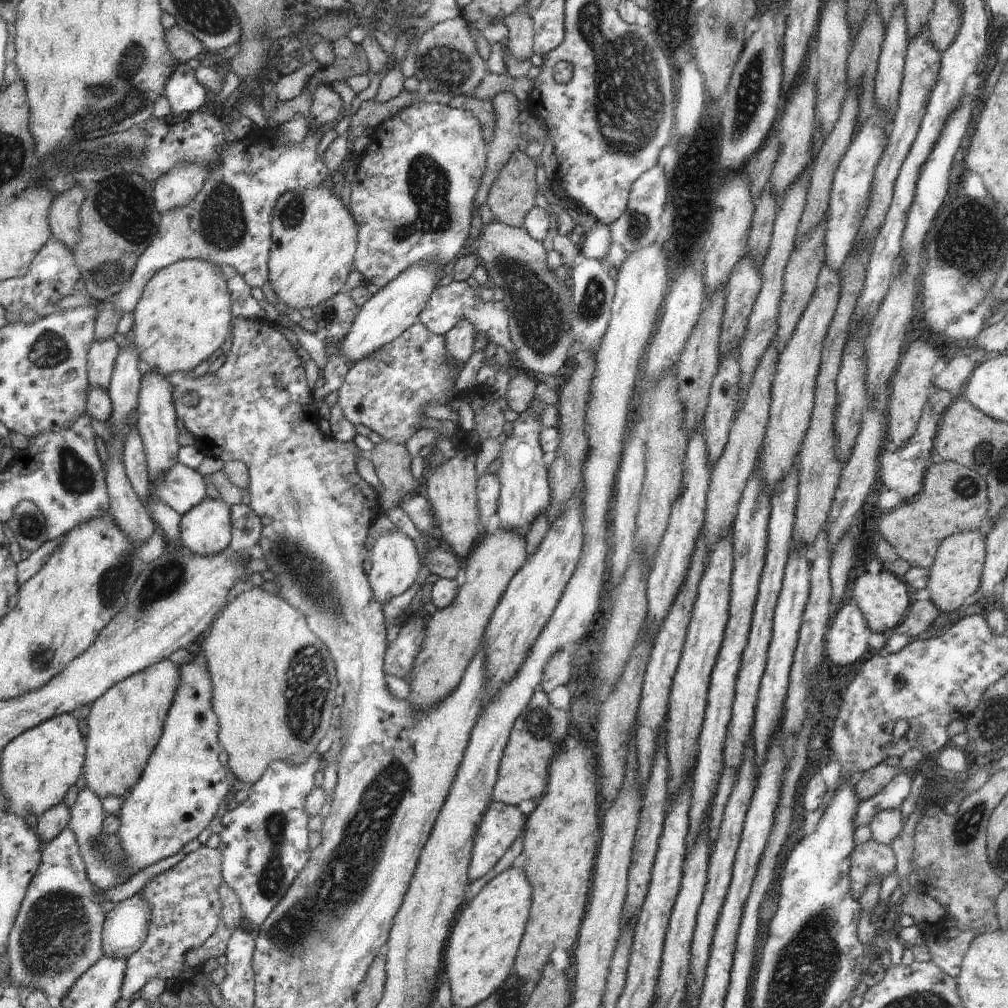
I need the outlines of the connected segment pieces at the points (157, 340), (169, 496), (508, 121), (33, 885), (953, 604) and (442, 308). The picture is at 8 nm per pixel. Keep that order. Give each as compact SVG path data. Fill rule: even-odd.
M182 259L160 269L146 283L142 298L134 311L131 334L140 362L148 364L151 371L168 377L175 372L189 372L208 360L226 342L231 333L233 314L227 280L216 265L202 259Z
M176 462L151 485L152 494L179 515L186 514L208 498L207 484L202 477L193 468Z
M511 92L495 95L491 101L495 108L496 122L492 142L488 144L486 168L475 196L476 205L487 202L489 190L502 167L510 160L520 144L521 133L518 116L518 99Z
M66 828L54 840L43 846L40 864L30 881L8 937L7 973L11 984L17 988L30 987L41 990L52 1003L59 1002L74 983L103 957L101 932L104 921L104 907L95 886L87 877L76 837Z
M964 531L946 537L938 547L935 559L931 564L927 588L930 600L941 613L950 614L958 610L966 600L971 600L980 586L980 577L985 559L986 539L978 531Z
M453 281L448 286L438 285L426 303L426 308L418 315L419 322L435 335L445 335L458 321L466 319L474 327L476 334L482 334L489 342L515 353L515 346L509 335L509 314L505 304L484 302L476 298L476 291L466 281Z

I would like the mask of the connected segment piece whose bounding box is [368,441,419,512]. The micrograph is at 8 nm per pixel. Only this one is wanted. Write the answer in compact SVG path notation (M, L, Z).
M382 441L374 445L368 454L373 462L375 473L382 483L383 490L379 496L382 511L396 506L399 494L409 494L416 489L419 481L414 480L410 464L412 458L406 445L398 445L390 441Z

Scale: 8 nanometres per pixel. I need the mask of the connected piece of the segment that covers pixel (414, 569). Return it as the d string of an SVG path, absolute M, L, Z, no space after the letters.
M399 530L387 532L384 536L376 539L373 548L368 553L368 557L372 561L371 572L367 575L368 582L375 599L381 605L390 601L394 596L404 594L414 584L414 581L418 578L418 572L422 568L414 541Z

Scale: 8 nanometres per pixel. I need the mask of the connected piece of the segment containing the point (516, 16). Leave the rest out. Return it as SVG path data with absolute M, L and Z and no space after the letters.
M523 9L509 14L503 22L509 30L509 35L504 42L508 52L513 58L521 61L533 55L533 20Z

